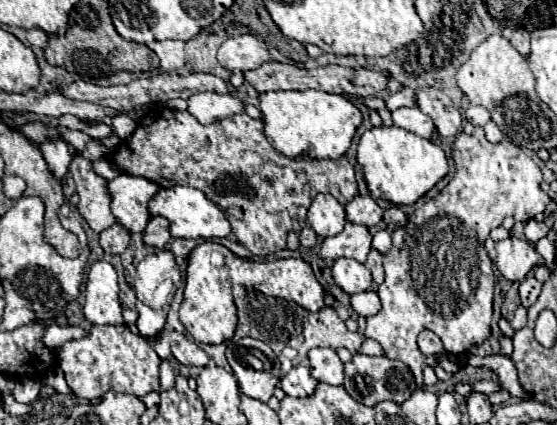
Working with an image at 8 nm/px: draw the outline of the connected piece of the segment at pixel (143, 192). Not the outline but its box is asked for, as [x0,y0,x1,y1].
[108,174,158,232]

